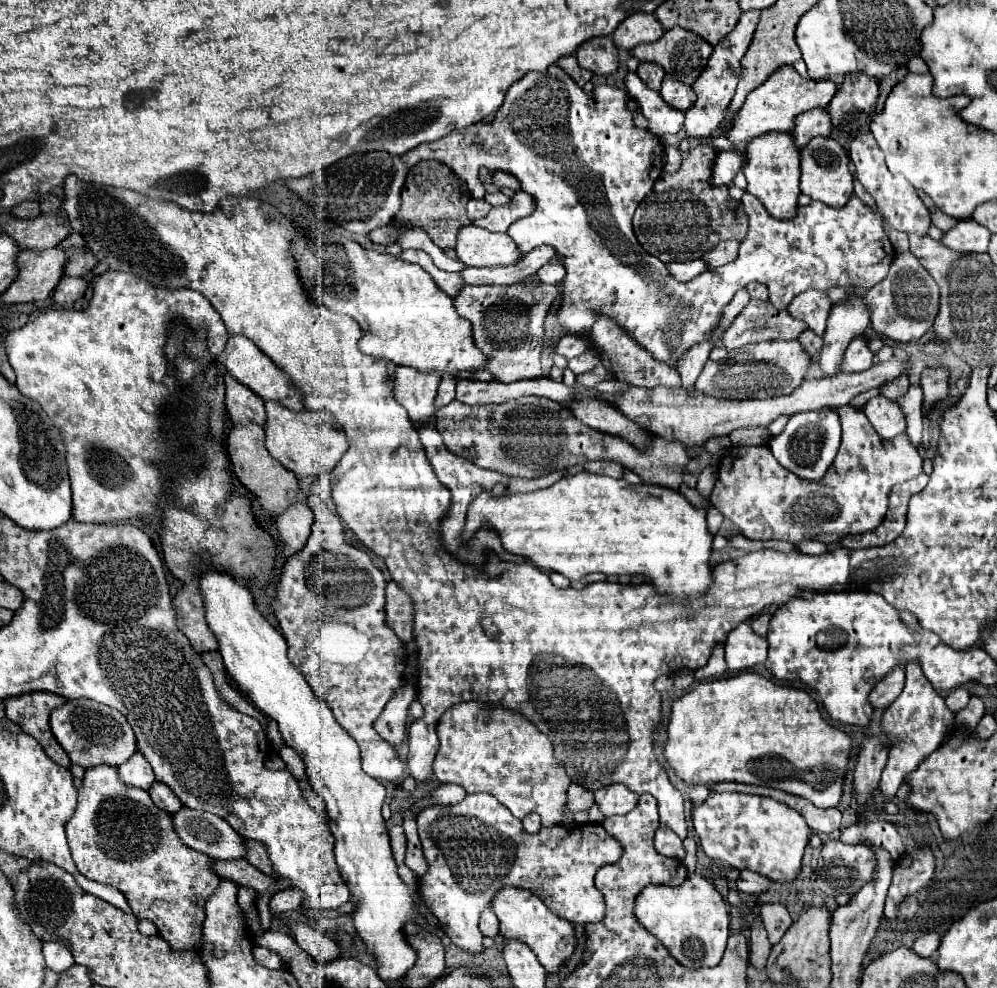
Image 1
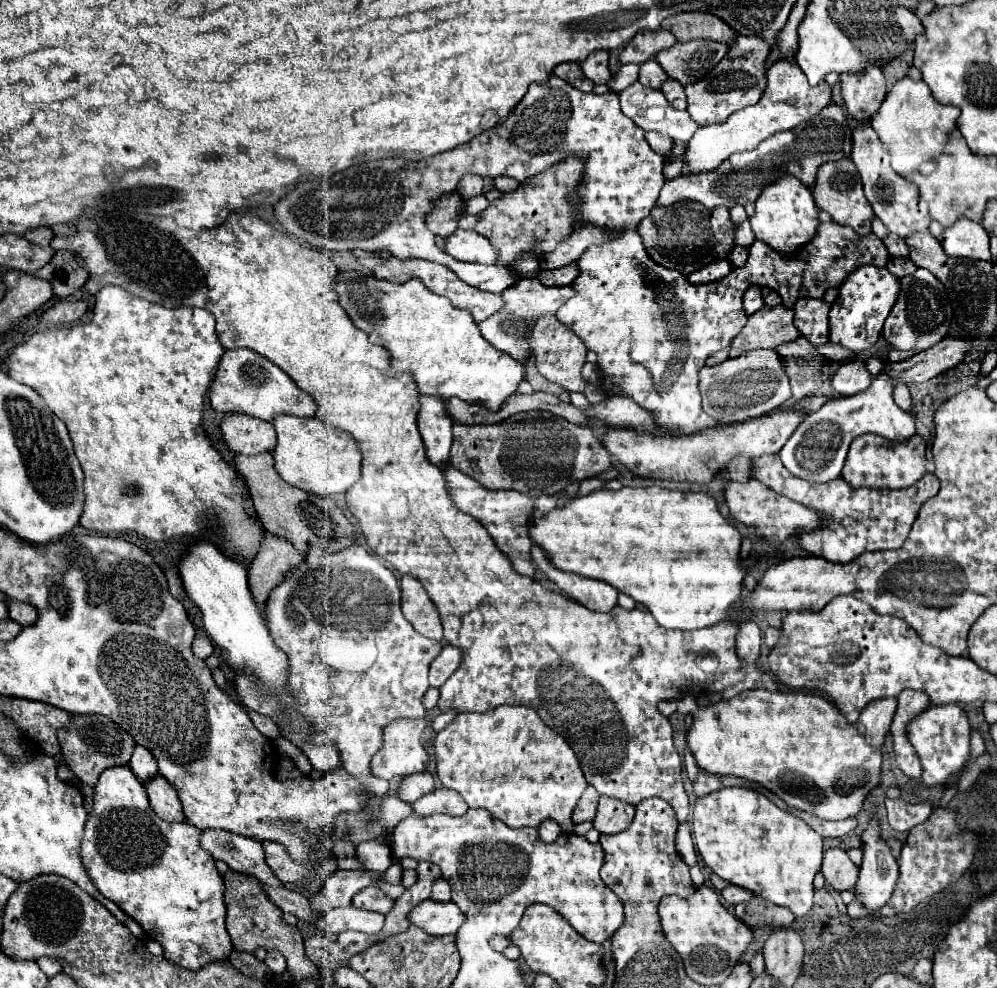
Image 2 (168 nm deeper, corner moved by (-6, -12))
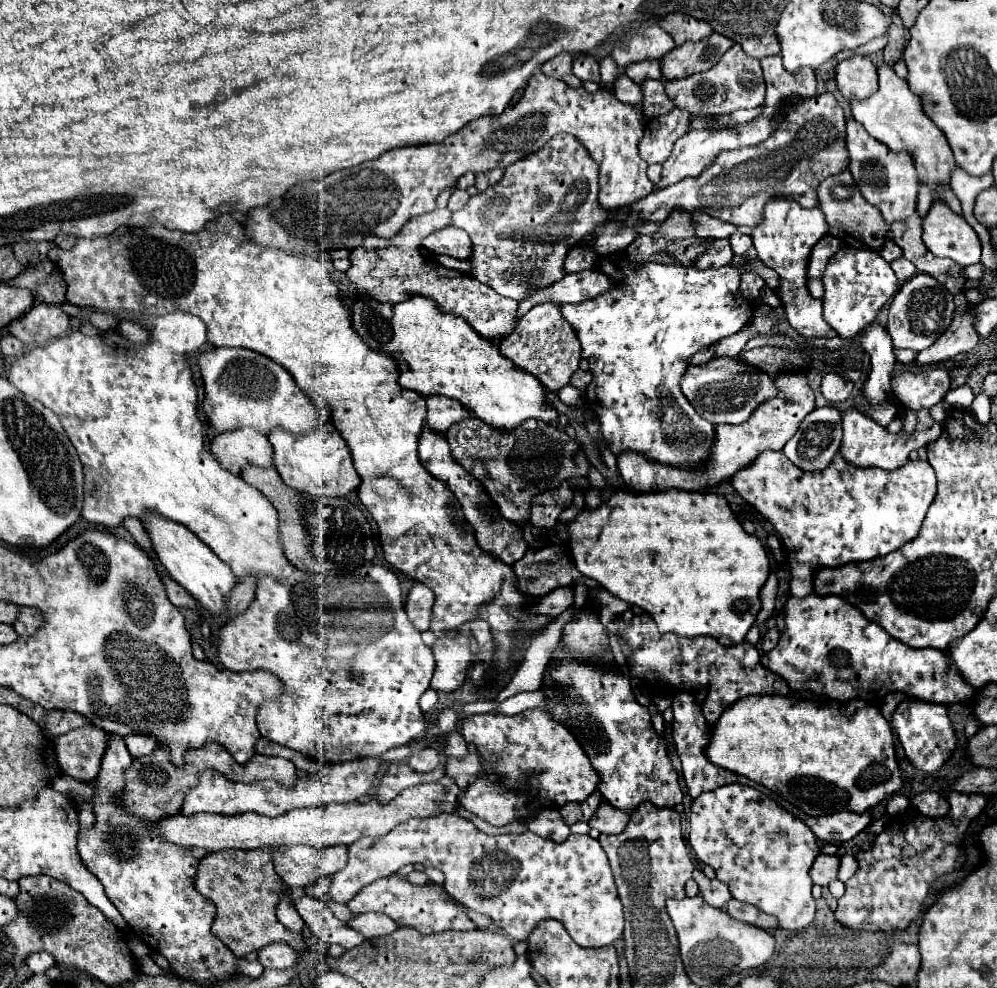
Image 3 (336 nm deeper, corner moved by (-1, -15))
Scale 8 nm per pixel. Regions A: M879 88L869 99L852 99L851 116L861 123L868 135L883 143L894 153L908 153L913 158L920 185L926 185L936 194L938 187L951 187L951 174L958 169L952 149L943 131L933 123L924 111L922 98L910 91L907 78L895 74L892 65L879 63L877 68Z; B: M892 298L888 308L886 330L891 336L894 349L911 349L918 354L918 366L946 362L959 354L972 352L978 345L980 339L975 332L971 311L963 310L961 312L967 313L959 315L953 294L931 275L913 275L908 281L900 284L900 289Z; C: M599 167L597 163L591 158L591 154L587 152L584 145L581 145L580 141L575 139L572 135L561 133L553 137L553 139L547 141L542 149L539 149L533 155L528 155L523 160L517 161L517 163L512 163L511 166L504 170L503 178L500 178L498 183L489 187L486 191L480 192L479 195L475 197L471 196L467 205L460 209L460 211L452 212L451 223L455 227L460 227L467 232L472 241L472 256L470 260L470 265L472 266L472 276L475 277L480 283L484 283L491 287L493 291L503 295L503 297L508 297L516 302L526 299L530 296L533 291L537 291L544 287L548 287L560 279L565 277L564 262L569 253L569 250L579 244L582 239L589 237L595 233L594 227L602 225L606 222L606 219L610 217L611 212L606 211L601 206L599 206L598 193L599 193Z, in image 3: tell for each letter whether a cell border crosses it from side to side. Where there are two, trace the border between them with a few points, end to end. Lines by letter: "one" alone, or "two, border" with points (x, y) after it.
A: one
B: two, border (957, 312), (940, 336), (927, 348), (917, 353)
C: one

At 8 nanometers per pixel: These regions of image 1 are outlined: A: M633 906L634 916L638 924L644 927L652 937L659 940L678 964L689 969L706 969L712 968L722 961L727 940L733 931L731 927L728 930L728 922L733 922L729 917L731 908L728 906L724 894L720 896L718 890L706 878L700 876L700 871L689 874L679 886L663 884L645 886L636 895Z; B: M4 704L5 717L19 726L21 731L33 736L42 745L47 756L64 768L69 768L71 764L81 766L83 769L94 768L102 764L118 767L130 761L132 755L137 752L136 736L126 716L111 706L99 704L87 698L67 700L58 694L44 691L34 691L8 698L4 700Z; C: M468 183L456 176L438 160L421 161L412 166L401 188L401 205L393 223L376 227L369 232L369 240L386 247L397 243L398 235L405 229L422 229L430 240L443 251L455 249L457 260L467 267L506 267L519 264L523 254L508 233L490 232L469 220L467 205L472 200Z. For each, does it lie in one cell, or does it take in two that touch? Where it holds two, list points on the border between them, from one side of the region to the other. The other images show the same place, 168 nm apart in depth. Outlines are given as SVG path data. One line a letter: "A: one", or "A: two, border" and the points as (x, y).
A: one
B: two, border (67, 700), (49, 714), (48, 725), (55, 740), (68, 756), (71, 763)
C: two, border (472, 224), (463, 226), (457, 232), (455, 248)

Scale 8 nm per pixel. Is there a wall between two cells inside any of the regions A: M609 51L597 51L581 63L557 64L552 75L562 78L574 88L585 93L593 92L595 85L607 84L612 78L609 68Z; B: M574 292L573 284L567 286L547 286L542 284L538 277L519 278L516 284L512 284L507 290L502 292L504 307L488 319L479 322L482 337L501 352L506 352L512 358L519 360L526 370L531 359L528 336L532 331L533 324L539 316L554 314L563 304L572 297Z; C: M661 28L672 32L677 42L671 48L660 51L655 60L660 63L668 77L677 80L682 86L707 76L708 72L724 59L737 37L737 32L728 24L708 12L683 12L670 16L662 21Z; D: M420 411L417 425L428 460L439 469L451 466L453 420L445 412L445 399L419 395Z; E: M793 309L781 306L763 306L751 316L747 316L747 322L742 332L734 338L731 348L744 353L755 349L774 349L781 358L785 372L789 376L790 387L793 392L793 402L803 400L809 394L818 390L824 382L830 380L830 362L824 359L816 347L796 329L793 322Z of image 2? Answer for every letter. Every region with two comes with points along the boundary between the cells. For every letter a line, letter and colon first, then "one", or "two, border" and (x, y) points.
A: two, border (579, 63), (580, 70), (595, 84)
B: one
C: two, border (677, 41), (706, 38), (730, 45)
D: one
E: two, border (800, 335), (786, 342), (772, 348)

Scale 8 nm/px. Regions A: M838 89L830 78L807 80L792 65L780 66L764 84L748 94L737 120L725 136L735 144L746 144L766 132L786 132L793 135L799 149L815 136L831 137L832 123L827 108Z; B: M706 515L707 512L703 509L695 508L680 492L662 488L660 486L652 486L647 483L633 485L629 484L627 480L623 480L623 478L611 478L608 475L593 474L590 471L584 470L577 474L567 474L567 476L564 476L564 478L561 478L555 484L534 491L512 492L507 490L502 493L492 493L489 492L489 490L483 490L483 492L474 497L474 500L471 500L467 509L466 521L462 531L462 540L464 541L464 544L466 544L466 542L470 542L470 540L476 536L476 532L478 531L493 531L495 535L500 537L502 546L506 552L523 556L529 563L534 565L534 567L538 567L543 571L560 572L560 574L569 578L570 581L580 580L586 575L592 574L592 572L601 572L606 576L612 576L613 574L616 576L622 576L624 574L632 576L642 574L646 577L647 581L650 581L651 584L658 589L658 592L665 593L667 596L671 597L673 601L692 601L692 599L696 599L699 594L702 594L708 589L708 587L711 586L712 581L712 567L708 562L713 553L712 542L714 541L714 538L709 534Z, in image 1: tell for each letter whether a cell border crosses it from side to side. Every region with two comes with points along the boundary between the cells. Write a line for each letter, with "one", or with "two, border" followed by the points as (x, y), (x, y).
A: two, border (826, 109), (804, 111), (796, 119), (796, 125), (792, 133)
B: one

